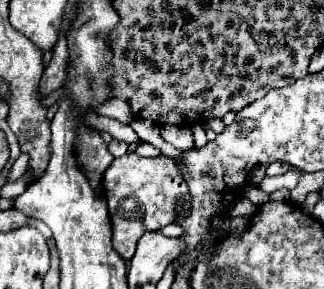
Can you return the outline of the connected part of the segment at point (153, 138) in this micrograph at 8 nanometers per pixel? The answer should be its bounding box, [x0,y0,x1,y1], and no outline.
[130,120,180,158]

